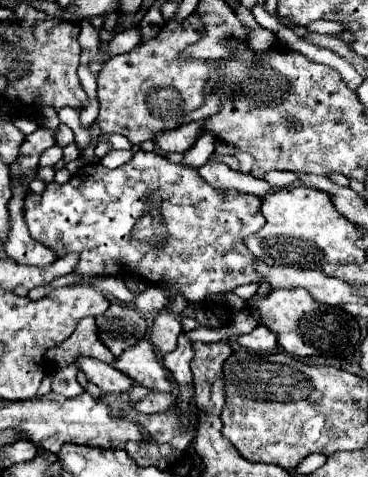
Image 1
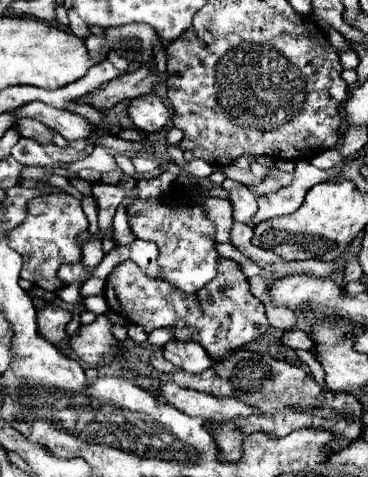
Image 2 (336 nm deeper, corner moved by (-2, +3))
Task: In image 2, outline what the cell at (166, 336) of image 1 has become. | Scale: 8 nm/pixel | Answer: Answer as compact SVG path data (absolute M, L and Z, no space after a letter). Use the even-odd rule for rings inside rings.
M170 340L162 346L162 352L164 352L166 360L170 360L172 364L176 364L182 370L192 372L192 374L206 370L214 364L212 358L204 352L204 348L198 342L192 342L192 340L188 340L188 342Z

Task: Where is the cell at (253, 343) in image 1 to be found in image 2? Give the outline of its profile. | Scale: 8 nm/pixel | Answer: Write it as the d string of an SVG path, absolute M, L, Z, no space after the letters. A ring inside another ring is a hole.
M286 330L282 334L282 344L292 350L312 350L310 336L304 330Z

